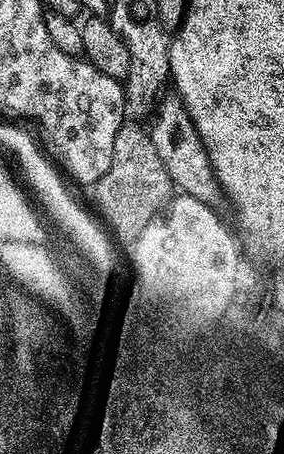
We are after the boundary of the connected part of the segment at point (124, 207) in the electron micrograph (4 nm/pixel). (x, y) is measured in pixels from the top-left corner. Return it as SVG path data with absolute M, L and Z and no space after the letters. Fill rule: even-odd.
M124 121L121 129L117 129L117 138L113 140L113 165L109 165L109 173L101 177L93 185L95 203L104 224L116 240L134 241L162 212L165 204L172 198L173 184L165 165L161 165L161 157L153 146L151 132L139 123Z

